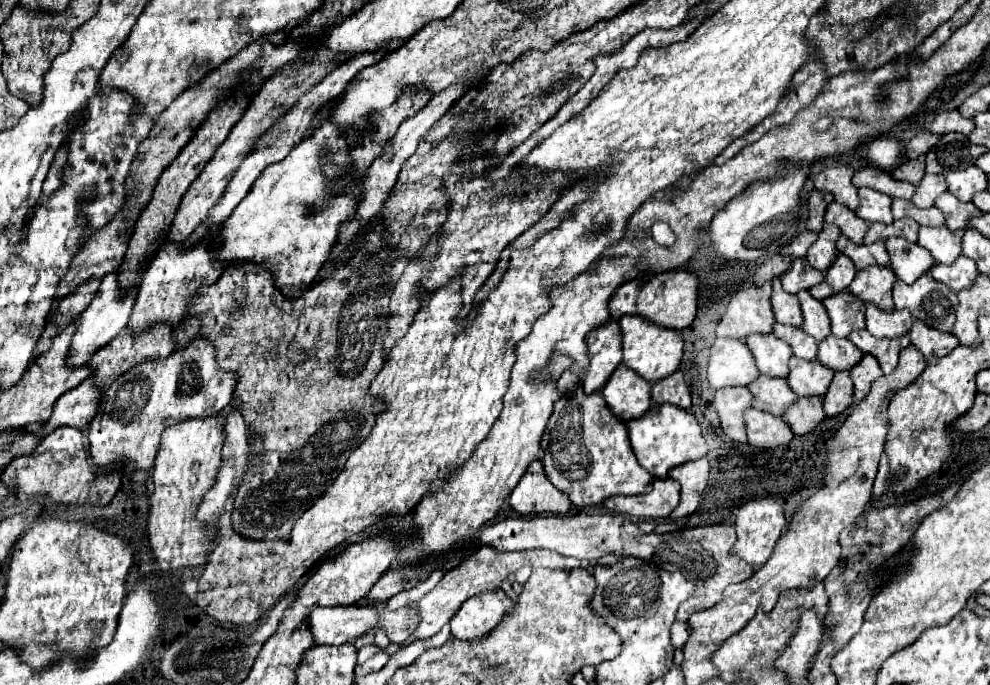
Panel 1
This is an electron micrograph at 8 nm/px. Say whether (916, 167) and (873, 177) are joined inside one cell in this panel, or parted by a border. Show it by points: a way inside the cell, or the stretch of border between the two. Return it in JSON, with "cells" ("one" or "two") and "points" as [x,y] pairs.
{"cells":"two","points":[[890,171],[894,179],[900,181],[907,181],[908,183],[912,183],[912,185],[916,186]]}

